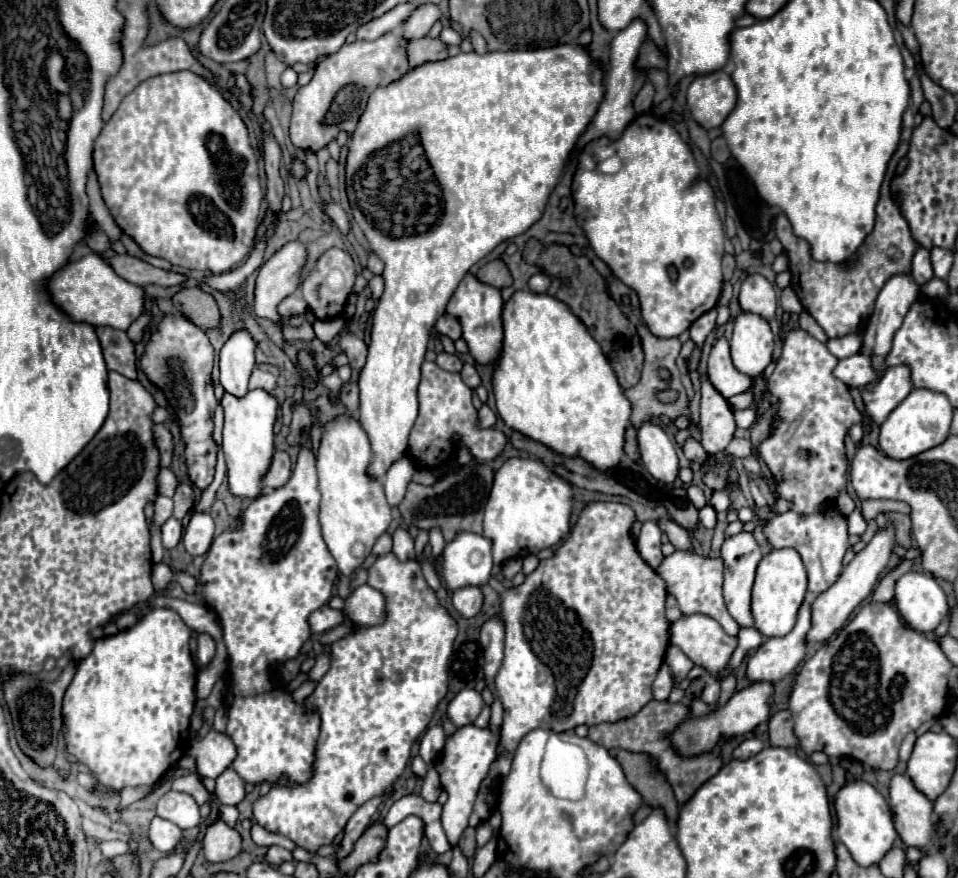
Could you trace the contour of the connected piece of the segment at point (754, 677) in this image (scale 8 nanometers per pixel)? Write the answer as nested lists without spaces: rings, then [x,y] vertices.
[[[807,596],[799,610],[795,628],[787,636],[769,638],[753,652],[753,656],[747,662],[747,670],[745,670],[747,680],[777,684],[787,674],[791,674],[795,666],[805,658],[805,652],[807,652],[805,634],[811,626],[809,604],[811,604],[811,598]]]

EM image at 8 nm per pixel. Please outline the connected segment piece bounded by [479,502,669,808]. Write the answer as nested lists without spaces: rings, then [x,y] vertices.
[[[589,502],[575,526],[571,528],[569,536],[559,544],[559,548],[553,552],[551,558],[547,560],[541,560],[537,570],[531,572],[525,582],[517,588],[506,589],[502,586],[500,581],[495,576],[491,576],[488,584],[499,592],[501,595],[501,606],[499,608],[499,620],[505,624],[505,658],[503,658],[503,664],[495,676],[495,692],[497,696],[501,698],[503,702],[503,708],[505,708],[505,714],[503,714],[503,726],[501,726],[501,740],[499,740],[499,748],[507,750],[507,756],[499,756],[493,766],[491,766],[491,774],[489,778],[483,782],[479,794],[483,794],[483,804],[489,804],[495,808],[495,792],[487,790],[487,784],[493,776],[497,776],[499,780],[503,780],[507,774],[509,774],[509,766],[511,766],[511,756],[519,744],[519,740],[531,732],[533,728],[551,728],[553,732],[565,732],[565,730],[573,730],[575,726],[579,724],[587,724],[587,726],[593,726],[593,724],[603,724],[603,722],[617,722],[617,720],[623,720],[623,718],[629,718],[629,716],[635,716],[649,700],[651,700],[651,682],[663,662],[663,654],[669,646],[669,624],[665,620],[665,582],[657,576],[657,572],[653,568],[649,568],[639,552],[637,552],[637,546],[635,546],[635,540],[631,536],[631,526],[633,522],[637,520],[635,512],[631,506],[627,504],[619,504],[619,502]]]

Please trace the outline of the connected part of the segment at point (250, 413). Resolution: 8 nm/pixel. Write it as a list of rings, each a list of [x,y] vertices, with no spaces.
[[[251,390],[243,398],[235,398],[231,394],[223,396],[223,410],[225,410],[225,426],[223,426],[223,452],[225,452],[225,462],[227,462],[227,482],[229,482],[229,492],[237,498],[259,498],[263,496],[263,484],[261,480],[265,478],[265,472],[269,472],[269,464],[273,460],[275,452],[275,434],[273,434],[273,424],[277,416],[277,400],[263,392],[263,390]]]

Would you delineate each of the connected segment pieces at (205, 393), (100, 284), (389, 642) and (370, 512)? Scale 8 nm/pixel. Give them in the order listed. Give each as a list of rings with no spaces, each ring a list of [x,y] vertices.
[[[165,316],[157,324],[157,332],[151,336],[141,358],[141,368],[147,378],[157,384],[167,396],[169,406],[177,414],[181,424],[181,436],[185,442],[185,458],[189,468],[189,478],[195,486],[207,488],[215,472],[215,454],[217,446],[211,438],[213,432],[213,412],[217,398],[211,384],[211,366],[213,366],[213,346],[205,332],[197,328],[187,318]]]
[[[91,252],[81,260],[69,262],[63,270],[53,274],[47,284],[53,302],[71,316],[75,322],[87,322],[93,326],[111,326],[117,330],[127,330],[133,320],[137,320],[145,308],[145,292],[137,284],[121,280],[99,254]]]
[[[395,554],[381,556],[369,568],[367,584],[385,594],[387,620],[381,626],[355,628],[353,634],[331,644],[331,668],[319,680],[315,692],[305,700],[307,706],[317,708],[321,716],[313,778],[301,786],[271,788],[271,792],[253,804],[253,818],[259,826],[293,840],[309,852],[317,852],[321,846],[331,844],[363,802],[373,796],[383,796],[383,792],[393,786],[409,764],[413,742],[427,730],[437,704],[447,694],[447,662],[453,652],[457,622],[425,584],[419,564],[415,560],[399,562]]]
[[[339,416],[327,424],[317,452],[321,490],[319,522],[325,544],[333,554],[341,576],[353,576],[353,572],[365,562],[365,558],[371,554],[373,544],[381,534],[385,534],[391,522],[391,508],[385,500],[383,484],[367,476],[369,460],[371,446],[357,418]]]

